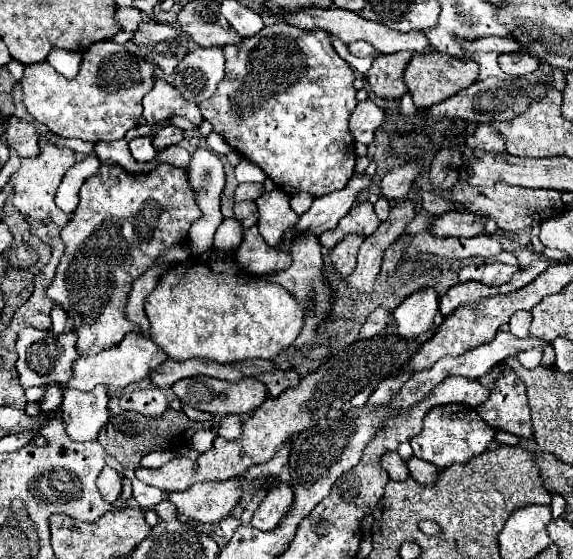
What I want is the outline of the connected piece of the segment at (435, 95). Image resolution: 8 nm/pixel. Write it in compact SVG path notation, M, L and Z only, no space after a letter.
M431 51L431 53L417 53L409 61L409 65L405 69L405 83L409 87L409 93L413 95L415 107L429 109L429 107L453 97L461 89L467 89L469 85L473 85L477 81L477 75L479 75L479 65L473 59L455 59L453 55L443 55L439 51Z

